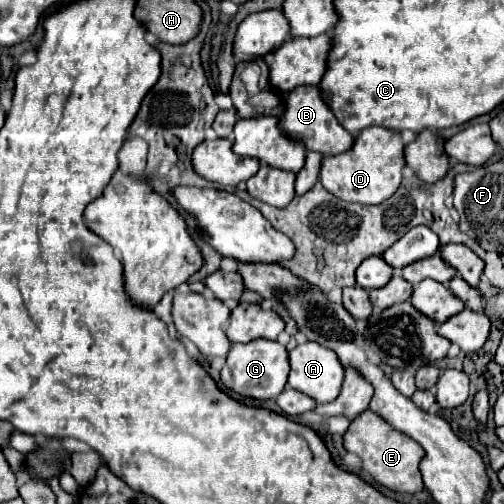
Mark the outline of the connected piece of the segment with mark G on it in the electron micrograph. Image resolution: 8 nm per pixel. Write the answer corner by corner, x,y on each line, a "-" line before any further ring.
254,339
252,343
234,343
222,367
222,381
230,393
250,395
254,399
270,399
282,393
288,381
288,351
278,341

